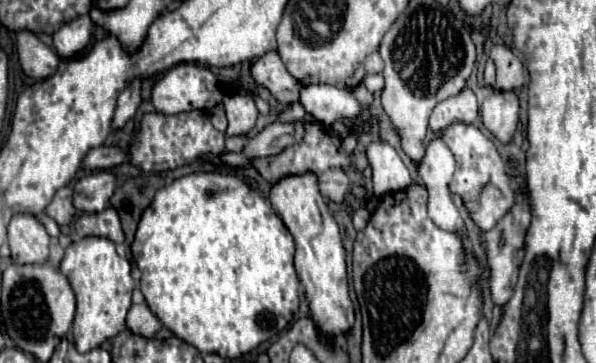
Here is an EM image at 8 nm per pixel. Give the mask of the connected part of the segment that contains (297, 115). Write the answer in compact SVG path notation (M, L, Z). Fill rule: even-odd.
M293 103L289 107L285 107L285 113L281 113L281 121L297 121L305 115L305 109L301 107L301 103Z

